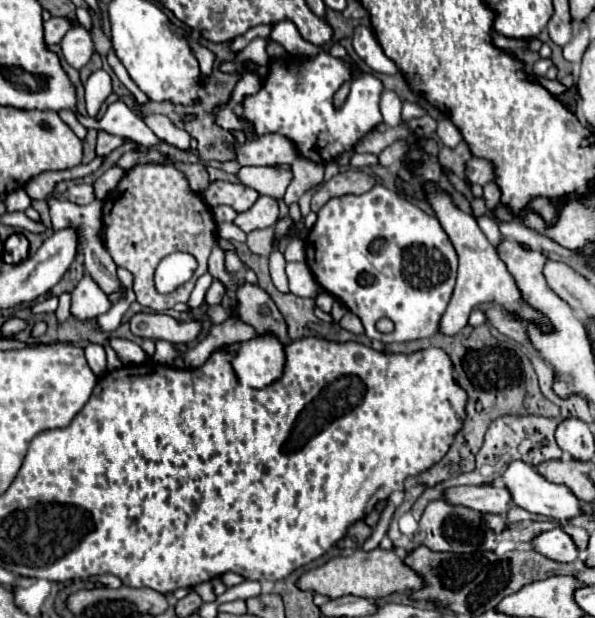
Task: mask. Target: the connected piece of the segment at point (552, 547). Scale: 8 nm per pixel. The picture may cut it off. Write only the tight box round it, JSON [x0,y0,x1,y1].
[532,528,578,564]

